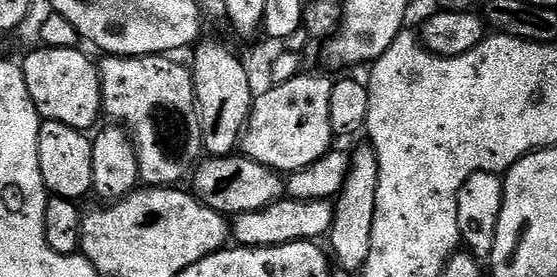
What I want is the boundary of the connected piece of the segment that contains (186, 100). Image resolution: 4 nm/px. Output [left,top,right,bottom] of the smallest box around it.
[99,55,203,188]

